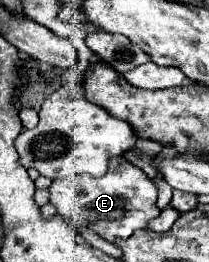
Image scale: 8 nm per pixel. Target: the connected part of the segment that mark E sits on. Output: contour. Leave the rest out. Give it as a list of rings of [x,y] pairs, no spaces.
[[[124,156],[112,158],[108,172],[102,178],[78,174],[64,180],[54,180],[48,186],[48,192],[48,202],[56,208],[56,214],[60,214],[70,224],[70,228],[74,228],[76,232],[88,228],[110,244],[114,244],[116,238],[130,238],[136,230],[144,228],[160,214],[156,206],[158,190],[154,182]]]

